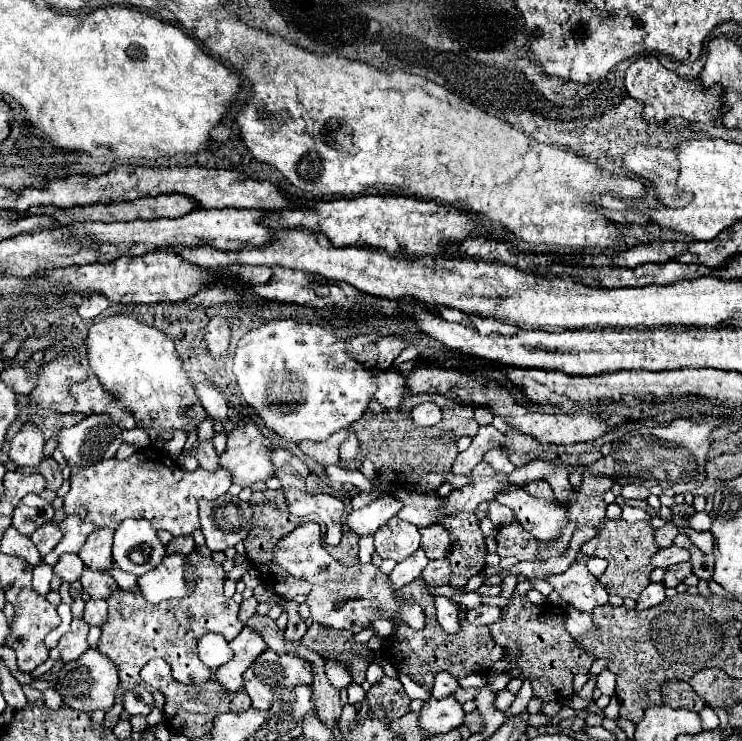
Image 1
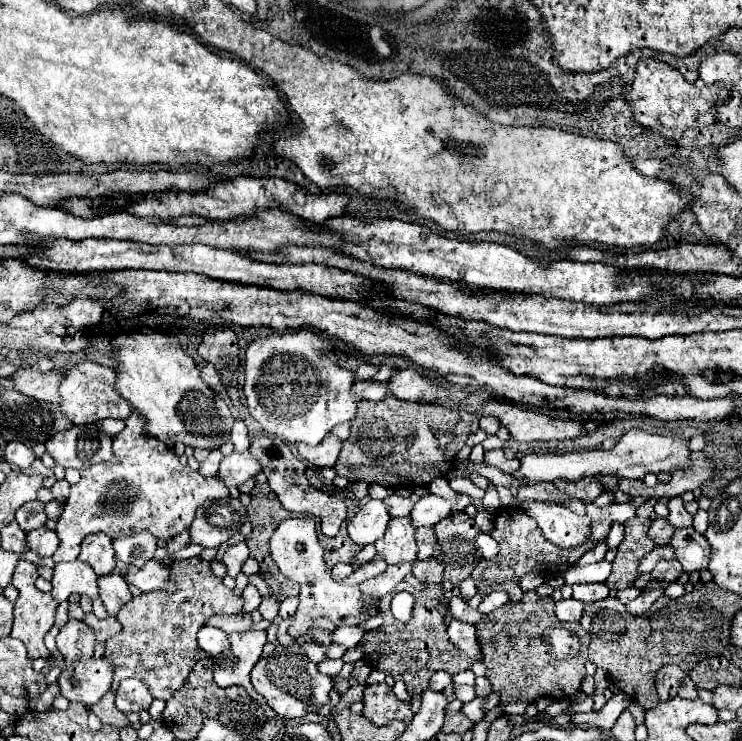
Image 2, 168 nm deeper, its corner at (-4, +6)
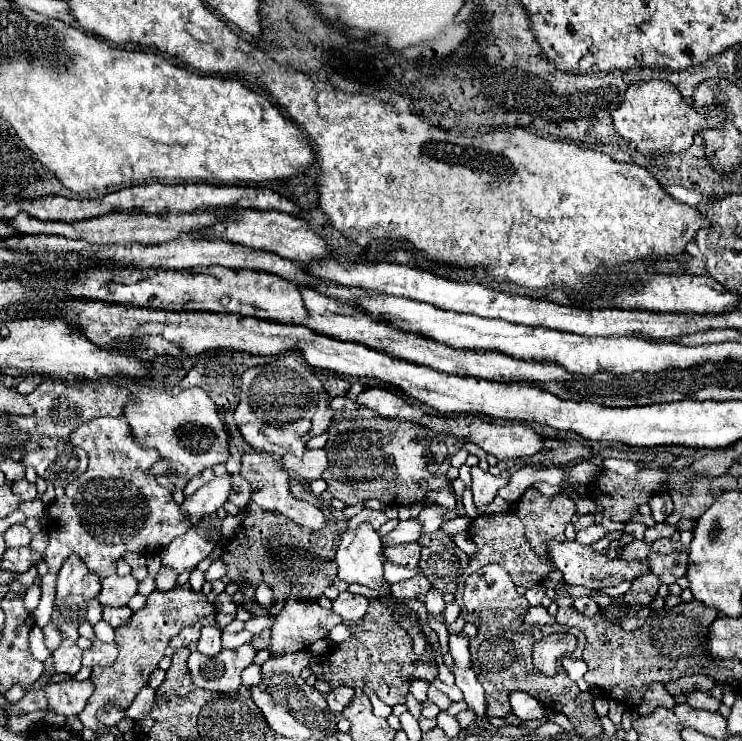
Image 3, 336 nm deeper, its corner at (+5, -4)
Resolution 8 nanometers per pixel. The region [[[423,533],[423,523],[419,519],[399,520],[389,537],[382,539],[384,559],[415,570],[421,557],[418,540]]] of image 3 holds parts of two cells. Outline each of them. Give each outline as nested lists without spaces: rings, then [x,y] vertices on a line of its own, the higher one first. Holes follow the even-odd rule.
[[[419,519],[399,520],[397,527],[389,533],[389,537],[382,539],[382,545],[386,547],[408,542],[418,542],[419,537],[422,537],[423,533],[423,523]]]
[[[408,542],[384,547],[384,559],[400,564],[411,570],[419,565],[421,548],[418,542]]]

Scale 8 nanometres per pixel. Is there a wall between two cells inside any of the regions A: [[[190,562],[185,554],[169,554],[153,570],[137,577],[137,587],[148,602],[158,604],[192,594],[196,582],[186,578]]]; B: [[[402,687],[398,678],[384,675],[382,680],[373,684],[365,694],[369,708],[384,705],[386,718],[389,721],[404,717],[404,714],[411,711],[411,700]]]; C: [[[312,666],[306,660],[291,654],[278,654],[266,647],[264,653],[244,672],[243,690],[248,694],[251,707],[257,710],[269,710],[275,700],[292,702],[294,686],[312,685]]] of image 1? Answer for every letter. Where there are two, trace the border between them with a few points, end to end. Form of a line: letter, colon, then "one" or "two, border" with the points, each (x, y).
A: one
B: one
C: one

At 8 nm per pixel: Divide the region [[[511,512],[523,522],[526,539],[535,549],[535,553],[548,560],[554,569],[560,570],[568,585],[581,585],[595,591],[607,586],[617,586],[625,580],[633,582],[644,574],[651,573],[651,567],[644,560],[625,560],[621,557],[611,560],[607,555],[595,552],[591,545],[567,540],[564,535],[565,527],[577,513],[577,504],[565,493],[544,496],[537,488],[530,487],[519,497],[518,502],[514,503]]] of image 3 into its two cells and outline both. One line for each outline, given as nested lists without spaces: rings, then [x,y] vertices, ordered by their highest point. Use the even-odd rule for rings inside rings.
[[[530,487],[519,497],[518,502],[514,503],[511,512],[523,522],[526,539],[535,549],[535,553],[547,560],[548,553],[547,549],[545,549],[545,544],[548,539],[558,539],[558,541],[566,539],[564,535],[565,527],[572,522],[571,517],[577,513],[577,504],[575,500],[571,500],[565,493],[561,492],[554,496],[544,496],[537,488]]]
[[[548,539],[545,549],[548,553],[547,560],[554,569],[563,573],[566,584],[585,586],[593,591],[607,586],[617,586],[625,580],[633,582],[635,579],[643,577],[644,574],[651,573],[651,567],[644,560],[625,560],[621,557],[611,560],[607,558],[607,555],[595,552],[591,545],[584,545],[577,540]]]

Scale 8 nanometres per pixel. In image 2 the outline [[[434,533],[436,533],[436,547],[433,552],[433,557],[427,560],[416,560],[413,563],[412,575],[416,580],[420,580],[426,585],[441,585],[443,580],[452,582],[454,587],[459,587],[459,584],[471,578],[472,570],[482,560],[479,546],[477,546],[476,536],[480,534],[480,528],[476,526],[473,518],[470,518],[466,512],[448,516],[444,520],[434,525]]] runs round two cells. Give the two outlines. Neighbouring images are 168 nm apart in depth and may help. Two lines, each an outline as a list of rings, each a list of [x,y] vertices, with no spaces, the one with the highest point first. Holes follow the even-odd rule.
[[[466,512],[448,516],[434,525],[436,547],[433,558],[444,565],[443,580],[452,582],[454,587],[471,578],[472,570],[482,560],[476,536],[480,528]]]
[[[430,557],[427,560],[416,560],[413,563],[412,575],[426,585],[441,585],[443,582],[444,565],[436,558]]]

